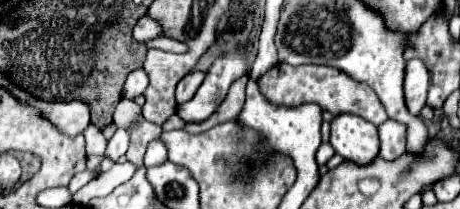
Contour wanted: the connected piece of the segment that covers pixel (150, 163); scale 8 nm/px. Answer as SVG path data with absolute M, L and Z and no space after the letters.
M156 139L148 145L148 159L144 159L146 167L154 167L154 165L162 165L168 159L168 149L164 145L164 141Z

